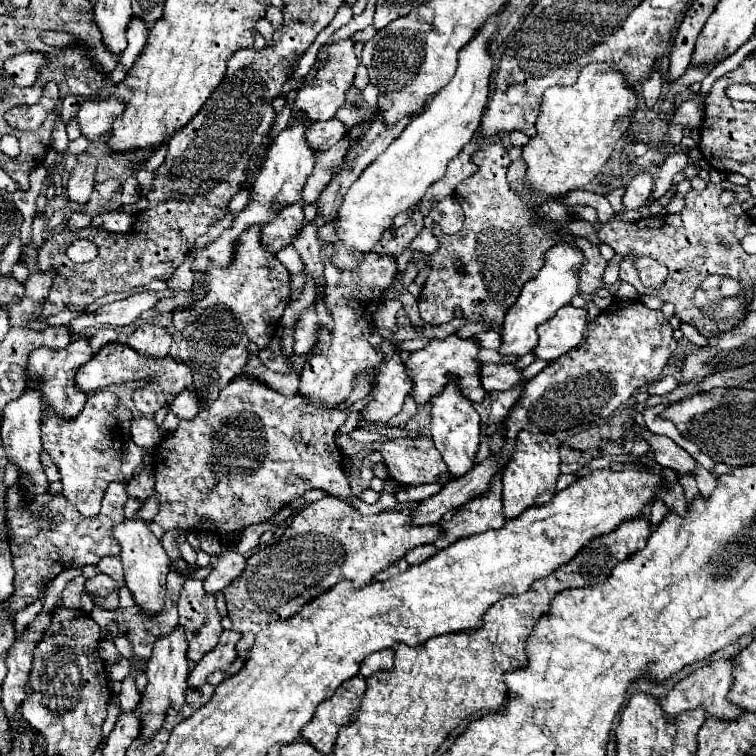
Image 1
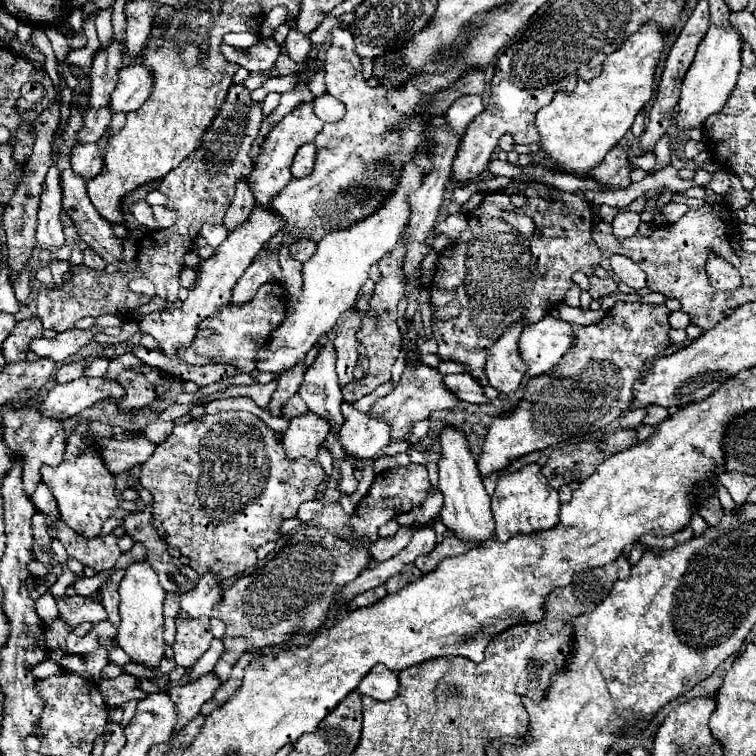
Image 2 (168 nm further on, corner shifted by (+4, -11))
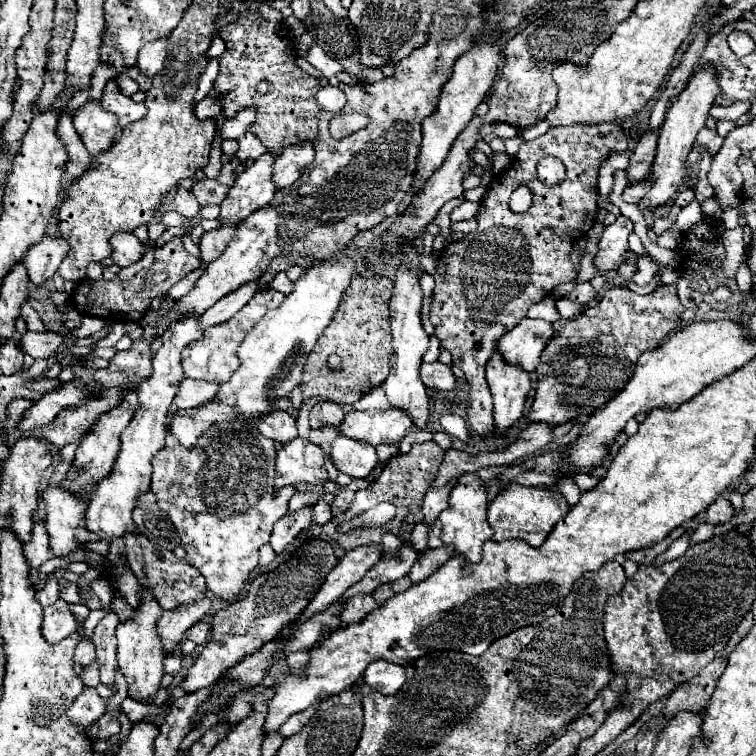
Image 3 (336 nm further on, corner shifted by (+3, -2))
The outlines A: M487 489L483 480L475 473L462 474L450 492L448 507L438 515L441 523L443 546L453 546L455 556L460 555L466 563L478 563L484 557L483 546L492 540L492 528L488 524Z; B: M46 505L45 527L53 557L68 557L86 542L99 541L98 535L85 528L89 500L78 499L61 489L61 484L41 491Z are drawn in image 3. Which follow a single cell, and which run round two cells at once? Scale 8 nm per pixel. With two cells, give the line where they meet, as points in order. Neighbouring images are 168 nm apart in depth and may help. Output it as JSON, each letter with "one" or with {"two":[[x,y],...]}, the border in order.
{"A":"one","B":"one"}

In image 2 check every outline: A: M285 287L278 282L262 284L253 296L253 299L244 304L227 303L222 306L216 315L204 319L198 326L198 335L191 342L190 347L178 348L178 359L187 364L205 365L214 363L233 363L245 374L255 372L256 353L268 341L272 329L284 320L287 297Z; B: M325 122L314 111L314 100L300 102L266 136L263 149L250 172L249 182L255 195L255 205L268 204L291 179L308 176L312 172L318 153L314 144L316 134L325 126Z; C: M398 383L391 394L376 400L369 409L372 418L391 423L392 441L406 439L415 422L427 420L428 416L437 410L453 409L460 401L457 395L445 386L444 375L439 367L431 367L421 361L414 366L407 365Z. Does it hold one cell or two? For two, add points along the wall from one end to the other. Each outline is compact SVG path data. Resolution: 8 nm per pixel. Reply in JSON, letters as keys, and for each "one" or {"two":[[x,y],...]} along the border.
{"A":"one","B":{"two":[[313,142],[305,143],[294,154],[290,164],[290,172],[293,177]]},"C":"one"}

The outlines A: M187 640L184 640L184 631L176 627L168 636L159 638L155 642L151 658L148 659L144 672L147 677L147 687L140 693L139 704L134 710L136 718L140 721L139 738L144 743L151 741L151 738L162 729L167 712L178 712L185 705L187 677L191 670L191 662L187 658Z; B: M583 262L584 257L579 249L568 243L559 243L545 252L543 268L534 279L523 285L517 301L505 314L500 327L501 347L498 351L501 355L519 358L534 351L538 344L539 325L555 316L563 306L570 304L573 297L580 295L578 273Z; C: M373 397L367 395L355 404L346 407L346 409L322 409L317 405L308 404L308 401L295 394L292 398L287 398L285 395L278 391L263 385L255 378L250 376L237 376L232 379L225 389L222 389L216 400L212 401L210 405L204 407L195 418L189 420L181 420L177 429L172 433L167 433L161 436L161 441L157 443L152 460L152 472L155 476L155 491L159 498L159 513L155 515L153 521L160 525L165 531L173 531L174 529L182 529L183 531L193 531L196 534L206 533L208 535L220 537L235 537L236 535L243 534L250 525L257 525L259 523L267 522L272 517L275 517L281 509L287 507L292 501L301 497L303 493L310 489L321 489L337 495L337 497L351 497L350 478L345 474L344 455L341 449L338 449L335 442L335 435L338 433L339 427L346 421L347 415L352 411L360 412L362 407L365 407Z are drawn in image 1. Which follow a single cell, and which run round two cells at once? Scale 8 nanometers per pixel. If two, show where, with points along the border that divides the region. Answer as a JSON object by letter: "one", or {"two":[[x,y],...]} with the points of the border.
{"A":"one","B":"one","C":"one"}

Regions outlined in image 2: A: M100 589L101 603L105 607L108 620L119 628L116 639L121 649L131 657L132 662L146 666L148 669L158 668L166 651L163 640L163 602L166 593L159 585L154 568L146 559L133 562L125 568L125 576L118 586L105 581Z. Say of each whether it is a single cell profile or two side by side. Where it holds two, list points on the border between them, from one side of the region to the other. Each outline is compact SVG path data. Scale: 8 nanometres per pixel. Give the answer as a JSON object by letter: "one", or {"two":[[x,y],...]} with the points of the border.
{"A":{"two":[[118,586],[118,606],[118,626]]}}

